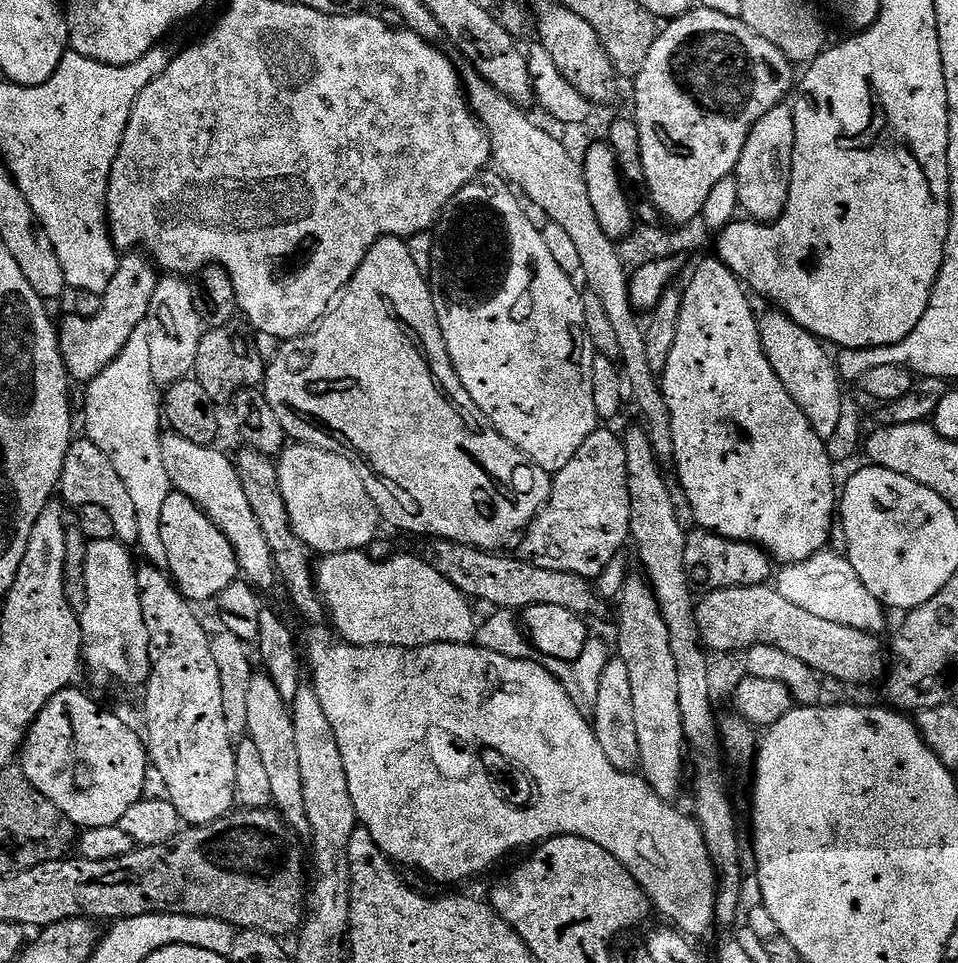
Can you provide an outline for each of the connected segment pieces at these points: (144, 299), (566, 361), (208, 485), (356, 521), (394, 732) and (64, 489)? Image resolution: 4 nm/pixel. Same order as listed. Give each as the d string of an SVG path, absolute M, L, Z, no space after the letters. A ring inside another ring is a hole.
M129 251L120 256L120 265L114 278L110 278L110 286L102 294L104 305L97 310L96 316L89 320L68 316L64 325L59 325L60 353L73 381L87 382L98 378L98 374L102 374L102 370L106 370L106 366L122 354L122 346L130 342L130 334L134 334L134 330L147 321L157 281L158 269L151 259L143 251Z
M481 174L462 186L435 225L432 272L430 268L434 310L440 314L440 329L450 362L462 386L466 386L466 394L474 398L474 406L486 414L506 442L522 450L542 470L555 474L578 454L578 446L598 427L591 377L598 353L586 330L577 281L554 262L543 231L528 217L527 210L520 205L521 197L508 181L487 176Z
M175 434L161 435L160 446L162 463L166 466L166 474L173 489L190 497L214 526L220 528L237 556L239 575L253 588L267 594L278 584L276 563L270 542L266 542L266 534L262 534L262 526L258 526L258 518L254 518L254 510L250 510L250 502L242 490L233 457L219 452L219 447L198 446L198 442L190 442Z
M292 442L279 454L276 469L292 529L307 548L329 556L369 547L367 544L382 525L382 517L366 486L362 486L361 469L353 461L309 444Z
M316 640L308 648L308 656L306 652L306 660L312 663L312 680L311 687L316 689L318 694L318 702L322 702L322 710L326 710L326 718L330 718L330 726L334 726L334 738L338 738L338 750L342 750L342 766L346 766L346 782L350 786L350 798L354 798L354 810L356 811L357 821L366 830L370 830L370 838L374 838L374 842L378 842L378 846L388 855L389 860L397 865L405 864L408 868L417 868L420 872L425 872L432 880L441 880L444 884L456 884L459 880L468 880L471 876L476 876L479 872L484 872L491 866L495 860L503 858L507 852L512 852L515 848L528 848L539 846L546 840L553 840L555 836L577 836L578 838L586 838L590 842L594 842L598 846L602 846L602 850L606 850L618 862L622 862L622 866L628 873L638 882L638 886L644 889L650 901L651 907L656 908L665 916L669 925L675 926L683 935L689 938L695 936L704 936L716 924L716 871L712 865L710 852L706 850L706 840L702 838L702 830L700 825L696 823L691 815L683 816L675 807L675 803L662 800L652 787L644 780L643 776L636 772L623 772L618 770L618 766L610 766L610 761L606 759L606 753L602 751L602 746L598 746L598 738L596 737L596 729L586 717L580 713L581 705L574 699L573 693L565 688L560 682L560 677L555 671L547 672L542 665L536 664L535 659L519 660L518 658L506 658L506 654L494 654L494 650L486 650L485 648L476 647L475 643L471 644L427 644L421 648L357 648L354 644L345 644L343 642L335 642L336 644L323 644L322 641ZM500 750L504 750L508 756L512 756L512 760L506 760L506 802L498 800L498 790L500 790L500 772L502 772L502 764L498 760ZM490 792L496 796L496 804L490 804Z
M86 438L73 439L66 454L66 462L62 466L58 496L65 505L73 504L73 509L76 510L82 506L102 506L102 510L107 510L110 519L114 521L116 539L125 546L139 545L138 513L134 510L134 502L118 470L114 470L114 462L110 462L110 458L106 458L106 454L102 454L102 450L94 446L94 442Z

